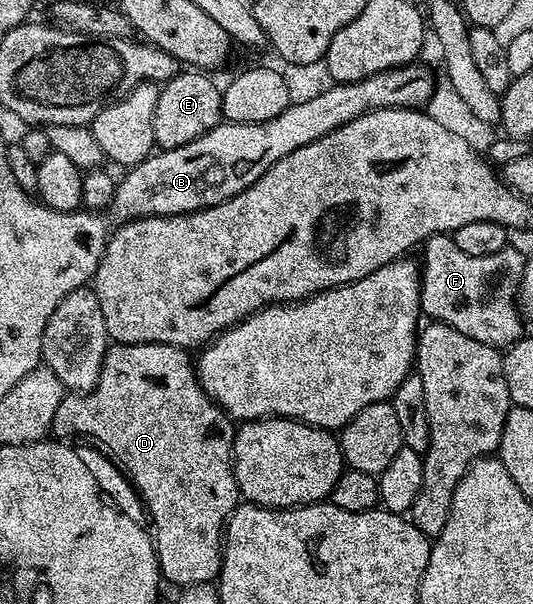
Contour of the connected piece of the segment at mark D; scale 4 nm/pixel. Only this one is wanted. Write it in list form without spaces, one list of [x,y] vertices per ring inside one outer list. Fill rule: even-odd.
[[[114,343],[105,352],[101,373],[97,384],[91,391],[84,394],[66,394],[59,402],[59,410],[55,410],[52,435],[57,438],[69,438],[72,432],[78,432],[81,436],[94,436],[111,455],[116,463],[123,469],[126,477],[131,481],[134,489],[145,499],[149,507],[151,523],[151,535],[157,549],[157,564],[161,567],[162,577],[173,584],[188,586],[191,584],[213,584],[221,575],[221,553],[223,551],[223,533],[229,523],[229,516],[239,503],[237,480],[233,477],[233,437],[235,424],[230,417],[225,415],[222,408],[209,397],[203,390],[203,386],[197,381],[194,361],[189,360],[190,353],[184,348],[176,348],[170,344],[118,344]]]

